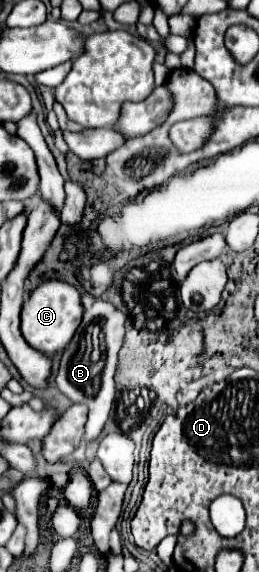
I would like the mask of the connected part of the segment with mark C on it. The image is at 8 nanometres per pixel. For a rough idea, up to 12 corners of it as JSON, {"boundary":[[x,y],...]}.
{"boundary":[[40,284],[22,304],[20,332],[54,356],[82,318],[80,292]]}

